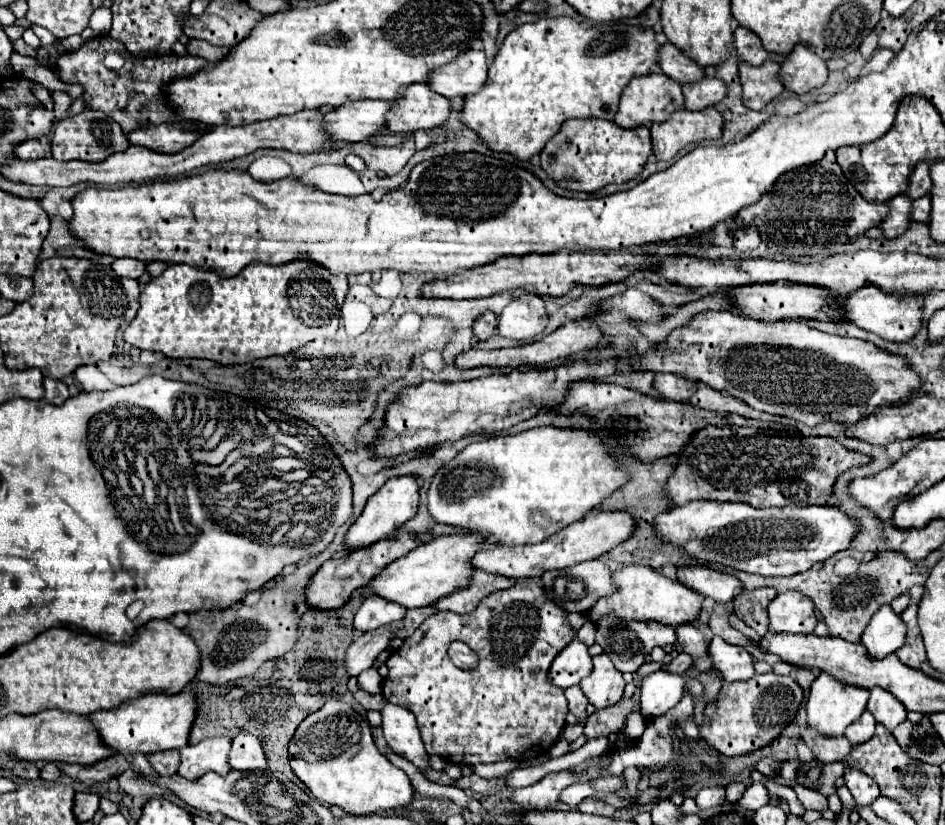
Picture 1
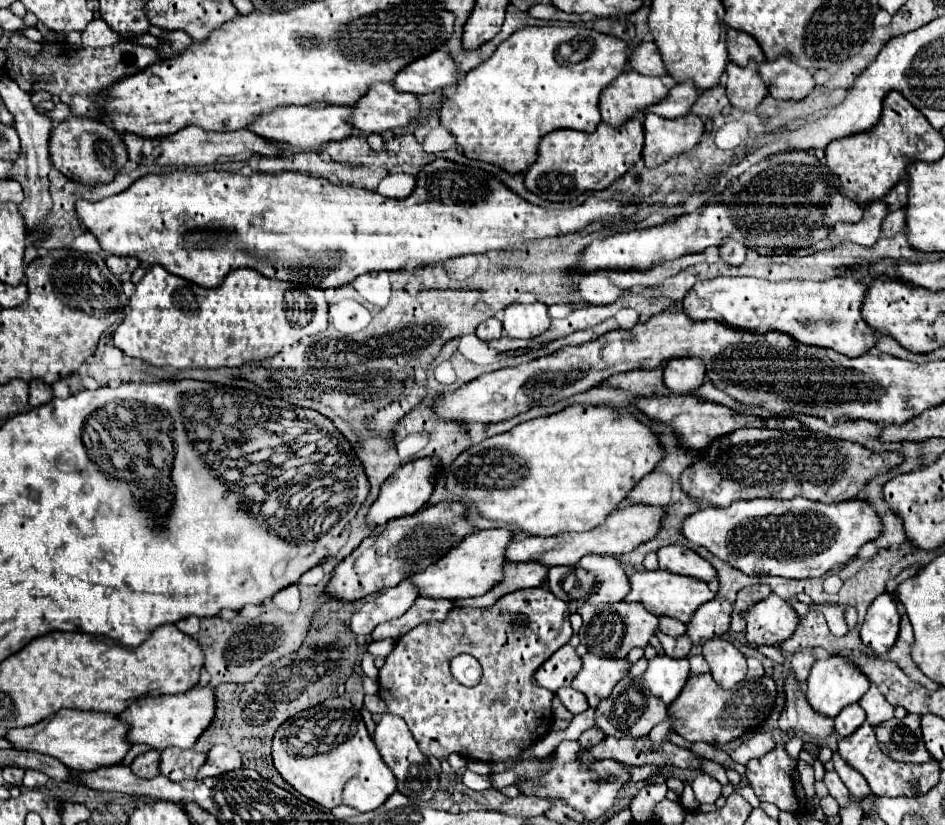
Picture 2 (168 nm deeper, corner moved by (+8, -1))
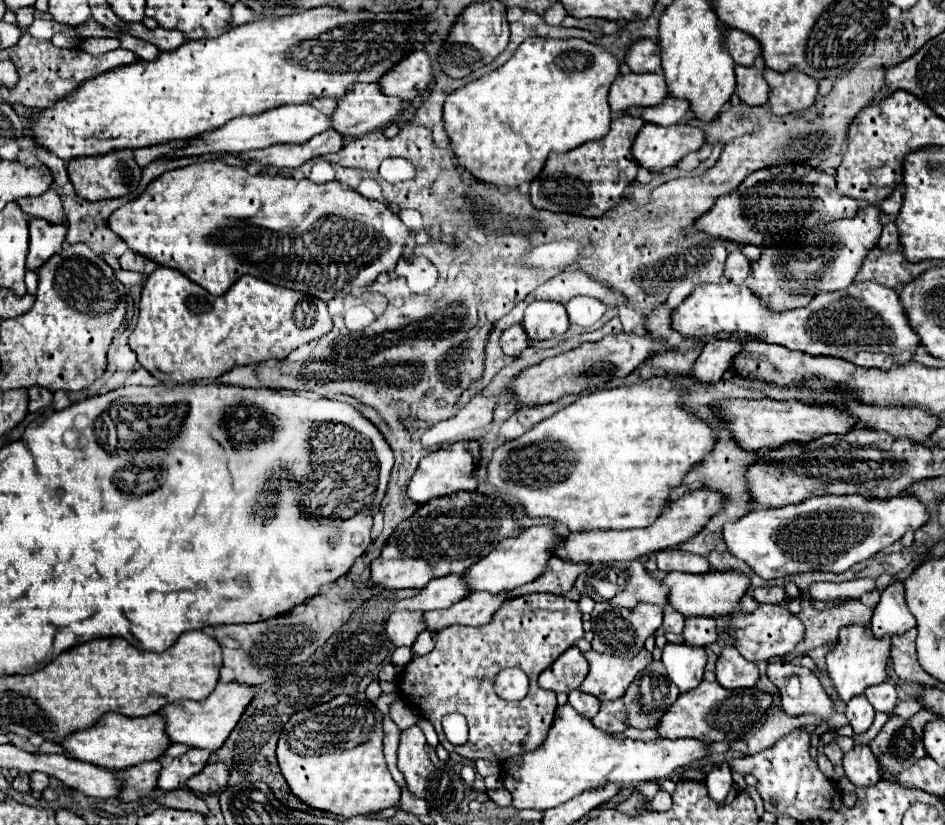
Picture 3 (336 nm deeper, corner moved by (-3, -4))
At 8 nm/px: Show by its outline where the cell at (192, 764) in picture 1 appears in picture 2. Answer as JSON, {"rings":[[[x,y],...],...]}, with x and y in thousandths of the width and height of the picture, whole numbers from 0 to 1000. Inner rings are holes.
{"rings":[[[179,905],[170,913],[170,937],[177,939],[183,947],[194,947],[194,944],[206,944],[213,927],[217,927],[219,915],[211,913],[206,908],[187,908]]]}

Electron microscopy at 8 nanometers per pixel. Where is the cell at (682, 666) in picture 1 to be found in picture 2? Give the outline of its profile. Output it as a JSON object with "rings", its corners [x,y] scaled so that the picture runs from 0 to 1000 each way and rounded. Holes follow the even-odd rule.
{"rings":[[[695,767],[699,782],[702,782],[702,789],[704,794],[708,794],[710,799],[723,799],[729,794],[731,789],[731,777],[727,772],[719,772],[719,775],[712,775],[708,770],[702,770],[702,767]]]}

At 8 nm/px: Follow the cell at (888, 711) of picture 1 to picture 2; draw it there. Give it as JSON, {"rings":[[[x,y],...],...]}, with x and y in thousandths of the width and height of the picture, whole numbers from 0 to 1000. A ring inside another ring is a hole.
{"rings":[[[922,830],[922,835],[911,845],[909,855],[915,859],[917,864],[917,876],[920,879],[930,879],[937,874],[943,874],[947,867],[947,857],[930,840],[930,835],[926,830]]]}

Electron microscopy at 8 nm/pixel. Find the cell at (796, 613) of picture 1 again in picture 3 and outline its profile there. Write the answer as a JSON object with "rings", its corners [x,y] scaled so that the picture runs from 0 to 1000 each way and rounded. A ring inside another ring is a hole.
{"rings":[[[806,732],[802,739],[794,742],[794,744],[777,742],[775,752],[766,761],[766,766],[777,778],[781,790],[794,802],[828,798],[828,795],[836,793],[840,788],[840,783],[851,773],[851,759],[844,752],[844,747],[836,744],[830,735],[823,735],[823,732]]]}

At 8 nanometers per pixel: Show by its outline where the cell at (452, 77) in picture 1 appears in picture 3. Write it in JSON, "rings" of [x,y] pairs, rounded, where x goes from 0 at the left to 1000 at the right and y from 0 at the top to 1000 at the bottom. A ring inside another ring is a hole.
{"rings":[[[434,63],[400,97],[400,104],[408,116],[421,116],[425,121],[436,121],[451,109],[457,95],[459,92],[457,92],[453,65]]]}

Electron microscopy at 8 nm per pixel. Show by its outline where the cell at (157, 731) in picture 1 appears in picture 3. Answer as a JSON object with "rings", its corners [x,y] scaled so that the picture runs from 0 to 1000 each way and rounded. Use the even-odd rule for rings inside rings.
{"rings":[[[231,827],[229,836],[218,848],[214,848],[214,851],[195,848],[195,851],[178,853],[169,863],[176,868],[176,887],[182,899],[199,902],[205,907],[231,909],[239,899],[246,882],[252,878],[254,868],[258,865],[258,861],[262,858],[262,853],[267,851],[269,844],[271,844],[271,836],[262,829]]]}

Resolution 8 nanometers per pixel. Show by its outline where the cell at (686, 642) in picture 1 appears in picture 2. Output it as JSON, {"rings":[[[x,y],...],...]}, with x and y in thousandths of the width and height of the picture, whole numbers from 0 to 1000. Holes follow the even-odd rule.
{"rings":[[[710,748],[697,750],[697,762],[699,762],[699,767],[710,770],[710,772],[723,772],[725,765],[727,765],[727,760],[725,760],[721,753],[710,750]]]}

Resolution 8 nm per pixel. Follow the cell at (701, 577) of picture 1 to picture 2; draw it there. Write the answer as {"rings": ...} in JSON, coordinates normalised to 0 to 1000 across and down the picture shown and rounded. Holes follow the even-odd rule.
{"rings":[[[721,661],[702,663],[695,668],[695,675],[697,675],[697,690],[702,692],[727,697],[746,707],[754,707],[759,702],[759,692],[727,663]]]}

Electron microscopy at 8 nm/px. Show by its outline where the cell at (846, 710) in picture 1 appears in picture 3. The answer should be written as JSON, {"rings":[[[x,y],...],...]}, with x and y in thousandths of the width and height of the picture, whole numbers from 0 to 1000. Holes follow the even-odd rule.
{"rings":[[[899,756],[893,759],[887,768],[885,783],[876,790],[876,819],[883,827],[883,834],[891,851],[897,851],[902,844],[912,841],[919,832],[931,829],[938,824],[938,805],[942,800],[942,773],[933,771],[927,773],[914,756]]]}

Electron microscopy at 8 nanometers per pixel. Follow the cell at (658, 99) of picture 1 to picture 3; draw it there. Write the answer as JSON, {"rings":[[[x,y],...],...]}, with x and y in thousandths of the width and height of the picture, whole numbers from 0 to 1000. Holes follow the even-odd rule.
{"rings":[[[656,90],[646,104],[646,131],[658,136],[667,128],[694,128],[705,116],[701,90]]]}

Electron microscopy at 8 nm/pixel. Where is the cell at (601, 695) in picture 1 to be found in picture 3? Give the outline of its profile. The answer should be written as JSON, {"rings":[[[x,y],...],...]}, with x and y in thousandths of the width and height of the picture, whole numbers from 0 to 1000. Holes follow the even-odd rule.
{"rings":[[[679,785],[669,800],[629,788],[622,788],[618,798],[624,805],[624,815],[618,822],[614,839],[626,841],[637,851],[658,846],[669,824],[690,802],[690,793],[684,785]]]}

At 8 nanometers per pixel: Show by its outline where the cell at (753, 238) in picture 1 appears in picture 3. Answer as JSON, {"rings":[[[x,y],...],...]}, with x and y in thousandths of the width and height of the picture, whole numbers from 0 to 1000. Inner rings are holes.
{"rings":[[[775,305],[768,315],[768,325],[766,325],[766,335],[772,339],[772,342],[779,342],[779,344],[785,344],[794,332],[794,315],[783,305]]]}

